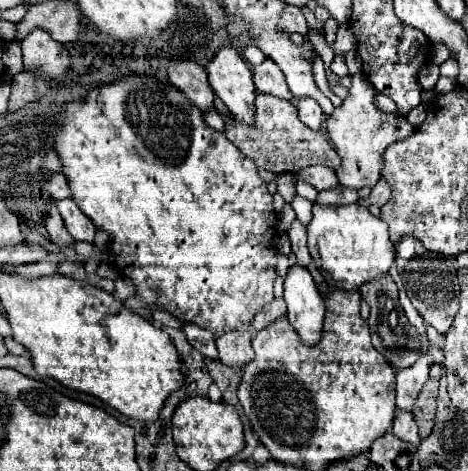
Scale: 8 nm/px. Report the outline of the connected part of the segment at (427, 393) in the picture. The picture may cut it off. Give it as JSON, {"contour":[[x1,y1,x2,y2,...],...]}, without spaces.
{"contour":[[430,379,430,383,426,383,426,387,420,391,418,403,414,405,414,419,418,423,422,439,426,439,434,427,438,389,440,389,440,383,436,379]]}

